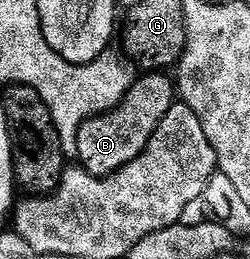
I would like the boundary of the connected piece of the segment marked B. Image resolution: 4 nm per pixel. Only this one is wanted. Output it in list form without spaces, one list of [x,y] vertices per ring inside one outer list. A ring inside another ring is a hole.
[[[145,74],[134,79],[133,85],[127,90],[127,94],[109,112],[101,116],[93,116],[90,120],[81,123],[81,129],[77,132],[77,146],[75,156],[78,156],[80,167],[92,176],[110,176],[112,172],[118,172],[127,162],[139,158],[151,142],[151,134],[163,122],[167,110],[175,102],[175,84],[165,74]]]

